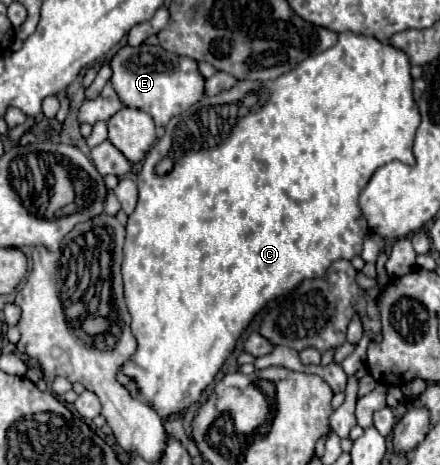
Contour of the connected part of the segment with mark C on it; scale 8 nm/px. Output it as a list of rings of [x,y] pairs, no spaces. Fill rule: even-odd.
[[[342,32],[336,46],[332,46],[330,50],[318,54],[318,56],[310,56],[306,58],[302,64],[298,64],[294,70],[290,70],[288,74],[282,74],[278,76],[276,80],[268,80],[268,82],[250,82],[250,80],[242,80],[238,82],[234,88],[218,94],[218,96],[208,96],[208,98],[202,98],[200,102],[196,102],[194,106],[190,106],[190,110],[174,116],[168,124],[166,124],[166,134],[150,148],[146,160],[144,160],[144,166],[138,174],[138,204],[134,208],[134,212],[128,216],[128,224],[126,224],[126,244],[124,244],[124,260],[122,260],[122,282],[124,282],[124,296],[126,296],[126,306],[128,306],[128,312],[130,312],[130,328],[132,328],[132,334],[138,342],[138,348],[134,352],[134,356],[122,364],[122,372],[126,376],[130,376],[140,392],[140,396],[150,404],[150,408],[154,408],[154,412],[158,412],[158,416],[164,420],[164,418],[180,418],[182,420],[182,412],[200,400],[202,392],[212,384],[214,376],[220,372],[222,364],[228,360],[228,356],[234,352],[236,348],[236,342],[238,338],[242,336],[242,332],[248,328],[248,324],[252,322],[252,318],[272,300],[272,298],[278,298],[282,294],[286,294],[288,290],[292,290],[294,286],[298,286],[302,280],[306,278],[322,278],[328,270],[328,266],[332,264],[332,260],[352,260],[354,256],[358,256],[362,252],[362,244],[364,244],[364,238],[370,234],[370,228],[366,224],[366,218],[362,216],[360,212],[360,206],[358,206],[358,196],[360,192],[364,190],[364,186],[368,184],[370,176],[374,174],[376,168],[392,162],[392,160],[400,160],[404,164],[414,164],[414,156],[412,156],[412,142],[414,142],[414,134],[416,134],[416,128],[420,124],[420,114],[418,114],[418,108],[416,108],[416,102],[412,98],[412,76],[410,76],[410,62],[408,62],[408,56],[396,48],[392,48],[390,44],[382,44],[378,42],[376,38],[372,36],[362,36],[362,34],[352,34],[352,32]]]

